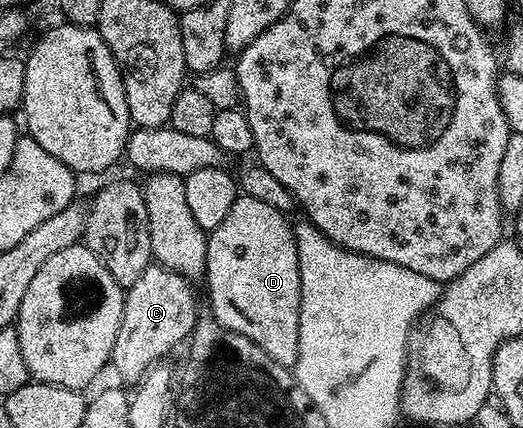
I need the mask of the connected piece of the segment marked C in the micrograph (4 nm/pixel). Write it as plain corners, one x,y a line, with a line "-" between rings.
149,265
124,292
122,325
118,325
118,337
114,341
111,370
116,370
128,383
145,378
153,367
191,336
195,329
196,291
193,280
182,277
159,265

